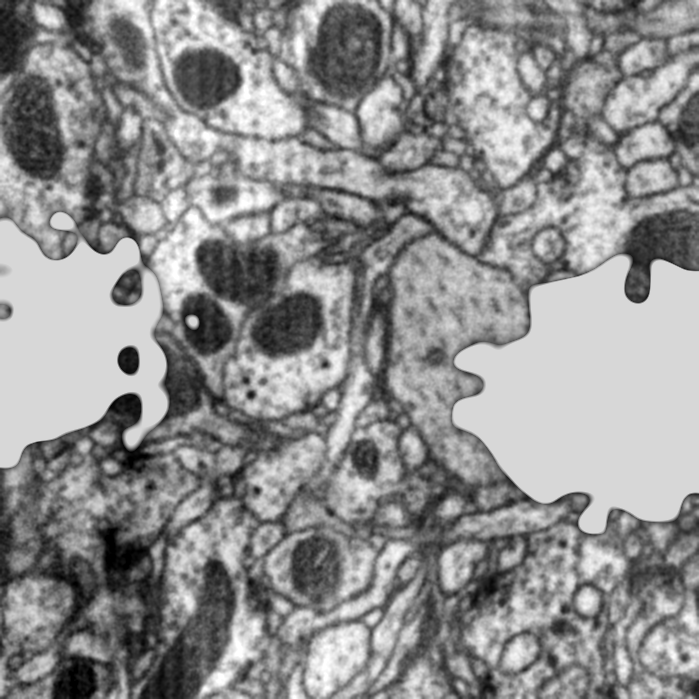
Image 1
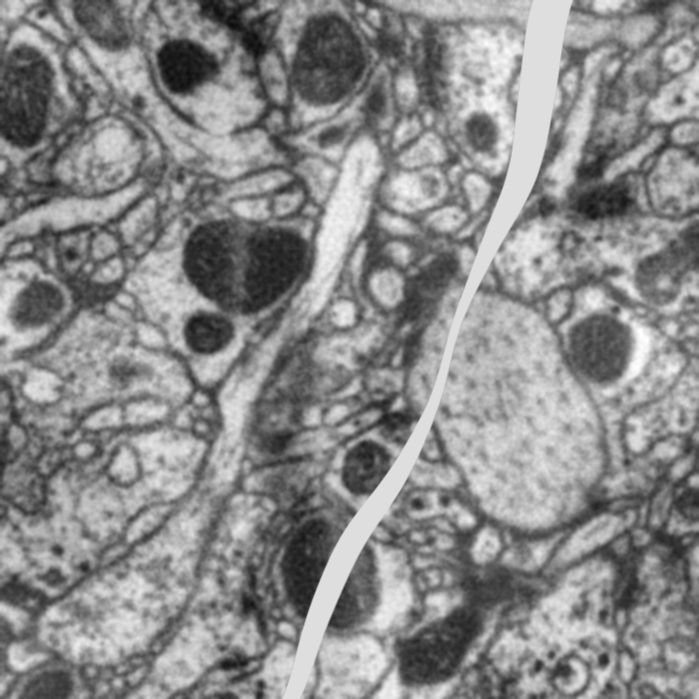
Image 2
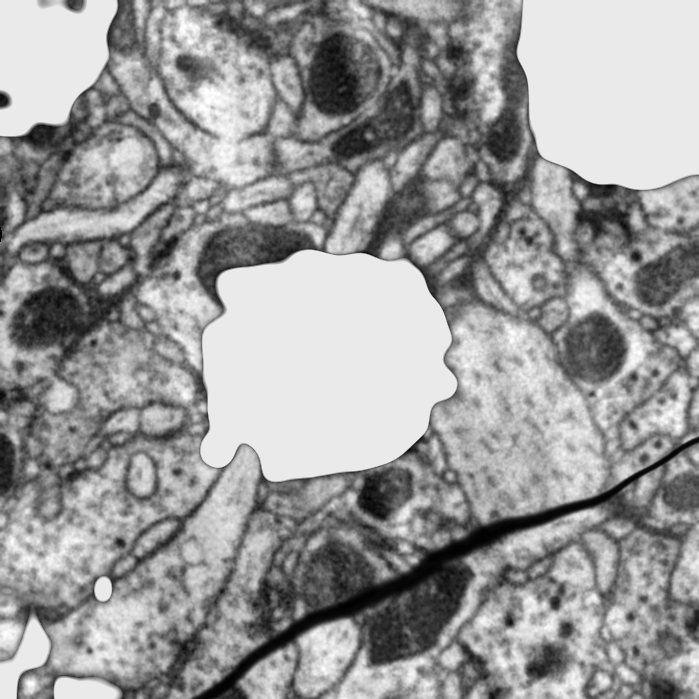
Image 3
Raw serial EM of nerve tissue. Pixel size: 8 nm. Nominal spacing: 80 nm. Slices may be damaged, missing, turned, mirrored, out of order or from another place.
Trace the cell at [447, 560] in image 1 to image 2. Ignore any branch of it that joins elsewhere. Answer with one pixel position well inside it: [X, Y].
[486, 546]

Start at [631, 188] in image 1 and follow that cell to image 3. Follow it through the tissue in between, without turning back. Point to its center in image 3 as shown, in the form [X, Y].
[675, 193]

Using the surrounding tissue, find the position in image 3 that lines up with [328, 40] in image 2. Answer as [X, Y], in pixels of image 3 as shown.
[346, 49]

